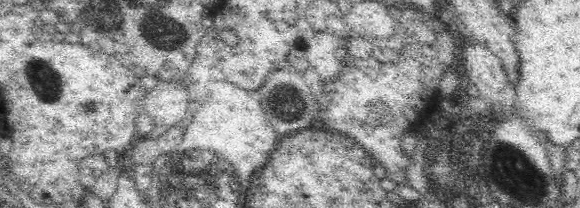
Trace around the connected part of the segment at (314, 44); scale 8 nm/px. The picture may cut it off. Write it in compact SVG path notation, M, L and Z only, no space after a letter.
M314 32L306 41L308 43L303 54L308 62L309 72L318 75L324 82L336 78L343 66L340 52L344 42L330 32Z

